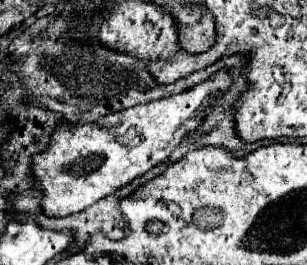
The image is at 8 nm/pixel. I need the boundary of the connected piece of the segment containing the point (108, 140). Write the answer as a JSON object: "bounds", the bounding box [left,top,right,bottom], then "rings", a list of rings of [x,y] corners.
{"bounds":[33,68,233,216],"rings":[[[223,68],[223,70],[215,72],[209,80],[205,80],[181,94],[173,94],[169,98],[161,98],[161,100],[155,100],[155,102],[149,102],[143,106],[135,106],[135,108],[121,110],[117,114],[109,114],[93,124],[89,124],[89,122],[69,124],[69,122],[61,120],[57,130],[53,132],[49,148],[33,158],[33,176],[41,182],[39,188],[43,190],[43,202],[41,202],[43,212],[47,216],[69,216],[69,214],[81,212],[81,210],[89,208],[91,204],[115,194],[123,186],[131,184],[135,178],[143,176],[153,166],[167,162],[169,154],[205,122],[205,118],[211,112],[211,108],[215,106],[215,102],[221,100],[221,96],[231,86],[233,86],[233,80],[229,76],[229,70]]]}

